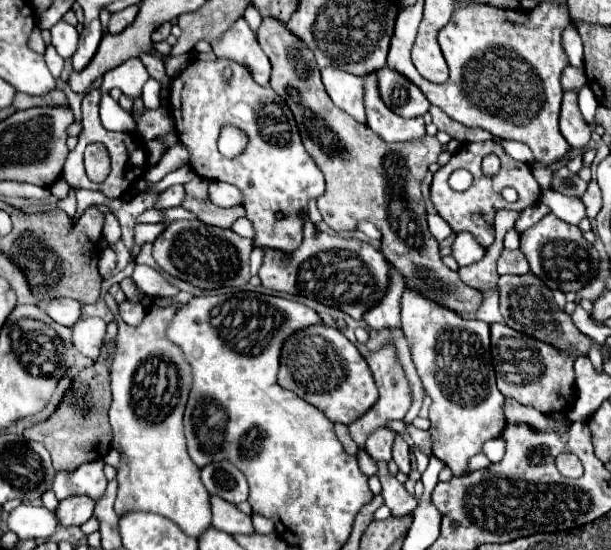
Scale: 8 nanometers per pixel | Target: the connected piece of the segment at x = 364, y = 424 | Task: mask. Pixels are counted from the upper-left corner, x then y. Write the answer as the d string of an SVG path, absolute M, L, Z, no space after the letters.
M388 343L388 345L384 345L382 349L374 351L374 353L368 353L368 355L366 355L366 363L368 363L372 375L374 375L374 381L376 381L376 387L378 387L380 397L378 397L376 405L370 407L370 411L364 413L364 417L360 417L360 419L356 419L356 423L350 423L350 425L348 425L348 429L350 429L350 433L352 433L352 439L358 443L360 449L364 447L366 437L368 437L372 431L376 431L378 427L386 427L386 421L390 421L390 419L404 419L404 415L408 413L410 403L412 403L410 383L408 383L408 379L406 379L406 375L404 375L404 369L402 369L402 365L400 365L400 361L398 361L398 355L396 355L394 345Z

